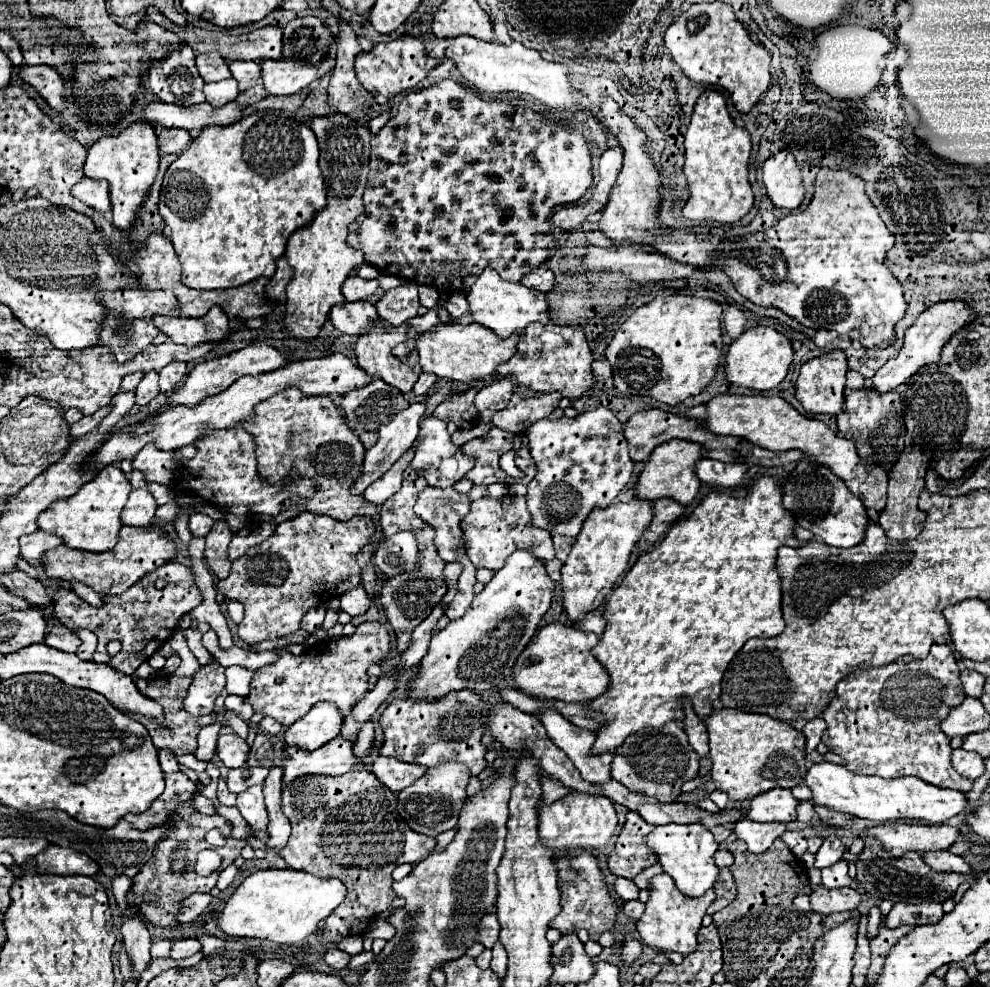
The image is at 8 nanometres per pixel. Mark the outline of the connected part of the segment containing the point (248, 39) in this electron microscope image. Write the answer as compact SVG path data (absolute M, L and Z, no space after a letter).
M148 8L148 18L152 22L156 22L158 26L162 26L162 28L178 34L180 40L184 44L188 44L196 54L218 52L228 62L234 62L234 60L280 60L282 58L282 28L278 28L278 26L266 26L266 28L260 28L260 30L254 30L254 32L242 34L242 36L232 36L228 32L208 32L208 30L200 30L200 36L198 36L198 28L196 26L182 26L182 28L178 28L164 14L160 14L156 8Z

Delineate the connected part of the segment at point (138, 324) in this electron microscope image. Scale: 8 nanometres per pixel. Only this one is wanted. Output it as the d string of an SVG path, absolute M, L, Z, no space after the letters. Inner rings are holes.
M118 290L108 292L108 298L104 296L104 304L110 308L110 318L102 326L100 344L106 344L114 350L118 362L126 362L134 358L140 350L144 350L160 330L152 326L152 322L146 322L148 318L156 315L180 316L180 306L176 296L169 290ZM134 336L150 336L150 338L134 338Z

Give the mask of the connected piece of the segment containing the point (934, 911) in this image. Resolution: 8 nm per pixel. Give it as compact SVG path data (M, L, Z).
M926 900L922 904L902 904L902 902L898 902L890 910L890 914L886 916L884 926L886 928L898 928L902 924L912 924L912 926L930 924L930 922L936 922L938 918L942 918L942 916L944 916L942 904L932 902L932 900Z

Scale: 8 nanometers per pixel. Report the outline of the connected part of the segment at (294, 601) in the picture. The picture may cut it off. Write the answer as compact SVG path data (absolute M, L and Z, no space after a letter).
M302 512L294 520L278 524L268 540L234 560L226 580L216 582L218 592L228 600L244 604L244 620L238 624L238 636L246 644L258 644L296 632L302 616L312 606L326 602L328 596L340 596L356 588L360 584L356 554L370 542L374 532L372 518L368 516L338 522L330 516Z

